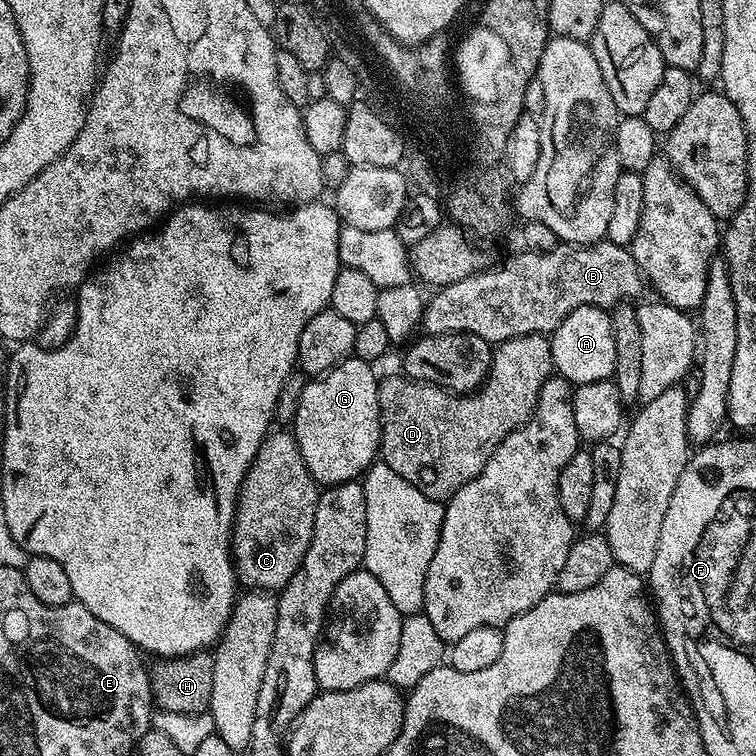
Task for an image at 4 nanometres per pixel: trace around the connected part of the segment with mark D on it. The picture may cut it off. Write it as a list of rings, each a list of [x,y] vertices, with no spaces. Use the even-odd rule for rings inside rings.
[[[547,335],[516,336],[495,345],[492,365],[484,383],[471,394],[457,394],[426,384],[403,374],[388,376],[379,381],[380,386],[380,451],[379,459],[394,474],[402,474],[410,486],[418,486],[431,500],[447,502],[466,482],[470,482],[490,462],[490,454],[514,430],[518,430],[532,416],[542,386],[553,375],[552,342]]]

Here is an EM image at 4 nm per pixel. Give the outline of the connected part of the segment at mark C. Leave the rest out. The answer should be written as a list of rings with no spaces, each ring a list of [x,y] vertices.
[[[291,431],[276,432],[265,436],[264,444],[258,450],[254,462],[240,487],[240,497],[236,499],[236,521],[232,524],[232,563],[236,565],[236,578],[241,585],[252,590],[263,590],[272,594],[282,590],[294,578],[314,530],[314,514],[318,506],[321,489],[318,487]]]

